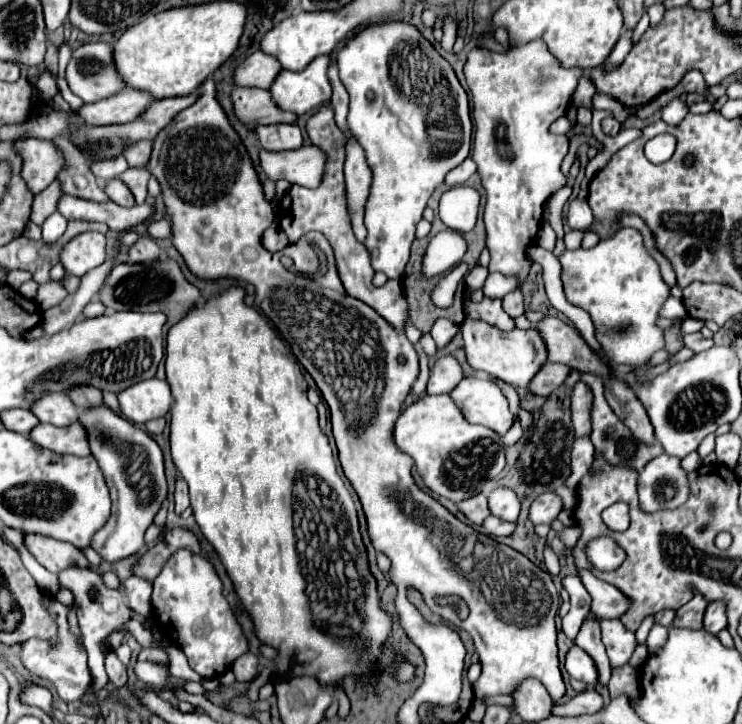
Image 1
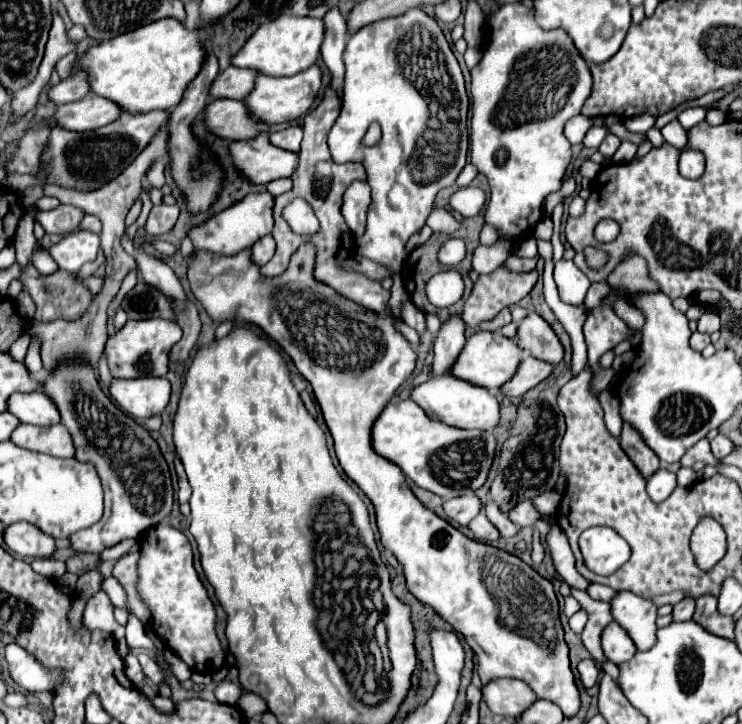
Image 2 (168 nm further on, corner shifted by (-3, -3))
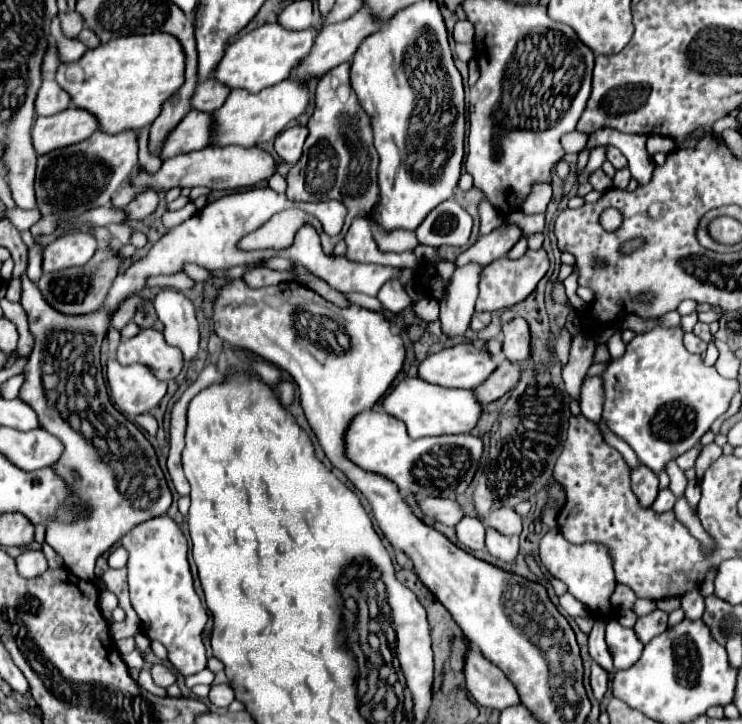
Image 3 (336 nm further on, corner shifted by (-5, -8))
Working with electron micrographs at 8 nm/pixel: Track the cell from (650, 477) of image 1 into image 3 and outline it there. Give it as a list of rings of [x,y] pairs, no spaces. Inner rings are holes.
[[[664,489],[664,491],[658,493],[658,497],[656,497],[652,509],[654,509],[656,513],[666,513],[666,511],[670,511],[670,509],[674,507],[674,503],[676,503],[674,493],[672,493],[670,489]]]

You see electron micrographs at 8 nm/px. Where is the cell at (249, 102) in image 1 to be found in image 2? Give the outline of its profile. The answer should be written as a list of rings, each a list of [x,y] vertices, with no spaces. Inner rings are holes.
[[[214,100],[206,108],[206,126],[228,140],[248,140],[256,134],[270,132],[270,124],[258,122],[242,100]]]

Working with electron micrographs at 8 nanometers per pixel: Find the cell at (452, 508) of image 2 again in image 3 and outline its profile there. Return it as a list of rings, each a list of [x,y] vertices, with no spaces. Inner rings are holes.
[[[422,497],[422,499],[416,499],[422,513],[426,513],[428,517],[436,519],[438,523],[442,525],[450,525],[454,527],[462,517],[462,509],[460,505],[454,501],[454,499],[442,499],[442,497]]]

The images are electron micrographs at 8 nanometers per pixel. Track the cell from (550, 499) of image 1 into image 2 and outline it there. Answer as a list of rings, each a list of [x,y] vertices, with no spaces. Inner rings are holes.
[[[524,500],[510,510],[510,520],[518,526],[534,526],[540,520],[540,512],[536,510],[532,500]]]

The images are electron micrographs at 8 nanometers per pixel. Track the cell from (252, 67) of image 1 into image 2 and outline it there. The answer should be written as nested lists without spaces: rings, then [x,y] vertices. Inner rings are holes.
[[[228,66],[214,80],[214,84],[210,88],[210,94],[214,98],[244,100],[252,92],[256,76],[260,76],[258,70],[244,70],[244,68],[238,68],[238,66]]]

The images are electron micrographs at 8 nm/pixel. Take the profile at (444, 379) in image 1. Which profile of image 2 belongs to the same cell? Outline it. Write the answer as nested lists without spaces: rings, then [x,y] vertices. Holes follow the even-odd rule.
[[[454,316],[442,324],[438,338],[434,342],[434,364],[432,364],[432,376],[434,378],[450,374],[450,368],[456,364],[456,358],[460,356],[464,342],[466,342],[464,320]]]

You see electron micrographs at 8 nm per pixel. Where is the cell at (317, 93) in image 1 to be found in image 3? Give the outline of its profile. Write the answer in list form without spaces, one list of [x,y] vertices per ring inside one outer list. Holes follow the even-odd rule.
[[[282,81],[274,87],[266,87],[260,93],[248,93],[248,91],[232,91],[224,105],[212,113],[214,119],[214,135],[210,145],[240,145],[240,147],[254,147],[266,141],[272,141],[278,133],[286,129],[286,125],[302,115],[308,105],[308,85]]]

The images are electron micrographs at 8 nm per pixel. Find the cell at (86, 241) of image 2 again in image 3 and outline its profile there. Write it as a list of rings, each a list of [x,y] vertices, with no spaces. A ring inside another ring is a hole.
[[[70,231],[42,249],[42,271],[50,273],[84,265],[90,261],[96,247],[96,239],[90,233]]]

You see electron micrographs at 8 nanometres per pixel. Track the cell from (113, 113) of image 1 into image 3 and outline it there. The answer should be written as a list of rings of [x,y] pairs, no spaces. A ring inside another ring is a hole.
[[[68,107],[50,117],[38,117],[32,127],[32,145],[36,155],[46,155],[88,139],[98,129],[94,115],[84,109]]]

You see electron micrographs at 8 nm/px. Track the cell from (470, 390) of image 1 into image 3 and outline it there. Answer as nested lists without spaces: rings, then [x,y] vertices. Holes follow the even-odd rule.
[[[404,377],[384,399],[384,413],[402,421],[408,435],[414,439],[428,435],[450,435],[450,433],[470,433],[480,417],[480,403],[470,389],[446,389],[430,385],[418,377]]]

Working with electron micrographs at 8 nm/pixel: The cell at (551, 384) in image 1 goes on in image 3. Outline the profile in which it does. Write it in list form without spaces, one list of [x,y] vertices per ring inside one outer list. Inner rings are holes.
[[[502,361],[494,369],[494,375],[490,375],[490,379],[486,379],[486,383],[480,383],[478,387],[472,389],[478,403],[482,403],[482,405],[492,403],[492,401],[500,399],[502,395],[506,395],[508,391],[512,391],[512,387],[518,383],[520,373],[522,373],[522,369],[518,365],[510,365],[508,361]]]

